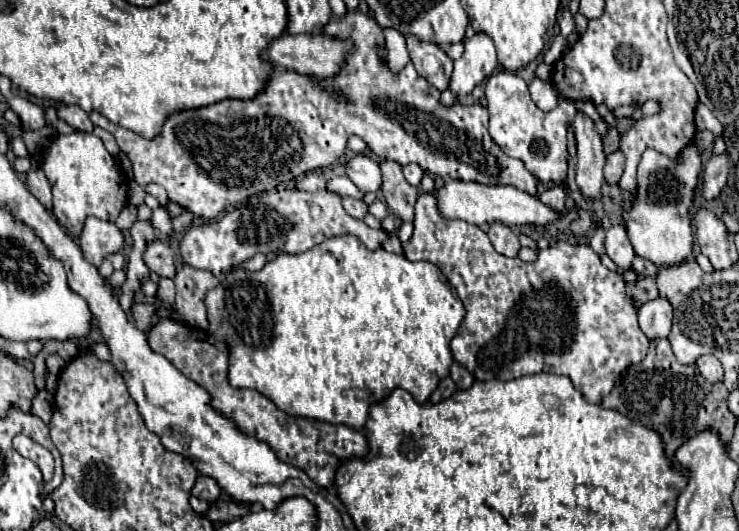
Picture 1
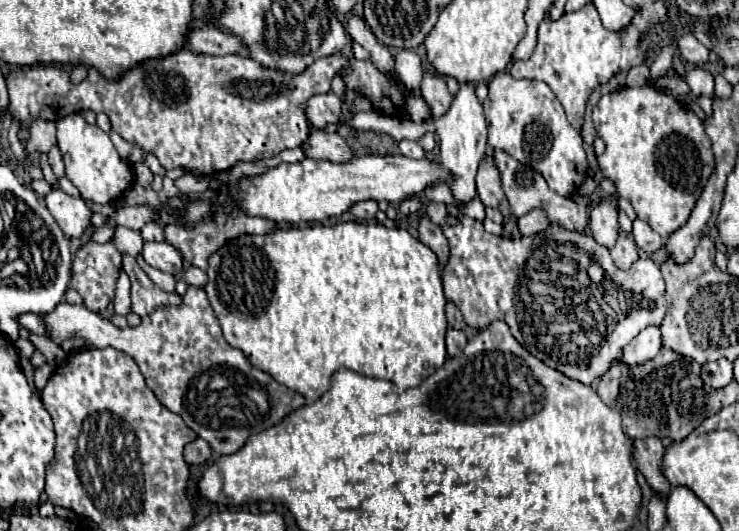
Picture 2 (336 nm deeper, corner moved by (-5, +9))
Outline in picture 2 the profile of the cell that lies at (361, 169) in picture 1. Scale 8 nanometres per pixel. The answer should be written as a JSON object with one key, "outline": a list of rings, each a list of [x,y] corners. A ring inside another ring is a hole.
{"outline":[[[314,126],[310,128],[310,134],[302,146],[304,146],[304,154],[314,160],[340,162],[352,158],[350,146],[338,132],[328,134],[322,128],[314,128]]]}

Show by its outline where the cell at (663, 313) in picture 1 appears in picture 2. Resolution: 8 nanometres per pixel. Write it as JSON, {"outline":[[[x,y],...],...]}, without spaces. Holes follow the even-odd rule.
{"outline":[[[648,326],[630,344],[624,346],[618,360],[622,364],[644,364],[644,362],[652,360],[660,352],[660,348],[662,348],[662,344],[660,344],[660,328]]]}

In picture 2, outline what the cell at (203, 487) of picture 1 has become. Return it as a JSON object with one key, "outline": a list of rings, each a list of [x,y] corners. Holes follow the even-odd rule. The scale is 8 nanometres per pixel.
{"outline":[[[196,438],[184,446],[184,460],[194,466],[204,466],[210,460],[210,454],[210,446],[202,438]]]}

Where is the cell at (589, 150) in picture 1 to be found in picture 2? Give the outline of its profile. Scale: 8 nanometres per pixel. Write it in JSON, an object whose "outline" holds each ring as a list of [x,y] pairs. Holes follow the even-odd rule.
{"outline":[[[600,200],[600,204],[590,212],[590,234],[592,238],[606,248],[612,248],[618,240],[618,216],[614,200]]]}

